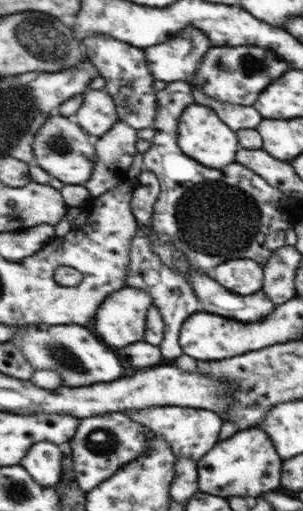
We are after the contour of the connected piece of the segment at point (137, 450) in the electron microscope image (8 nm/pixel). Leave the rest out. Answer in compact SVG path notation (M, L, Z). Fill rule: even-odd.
M110 412L80 419L76 434L68 443L71 445L76 483L87 493L108 480L120 467L140 457L148 447L148 437L144 425L126 413Z

